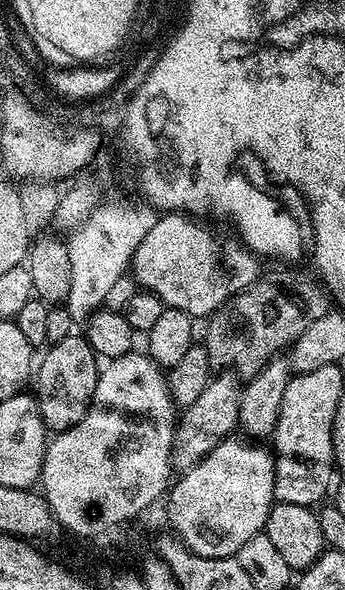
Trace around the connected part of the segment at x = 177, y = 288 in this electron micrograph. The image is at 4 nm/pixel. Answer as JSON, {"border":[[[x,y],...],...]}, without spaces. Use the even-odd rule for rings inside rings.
{"border":[[[181,212],[160,215],[149,234],[146,234],[137,247],[133,261],[133,279],[140,289],[157,294],[157,298],[161,298],[166,307],[181,310],[193,318],[211,316],[261,276],[260,257],[234,231],[214,232],[209,225],[203,223],[207,222],[200,222],[196,217]]]}

